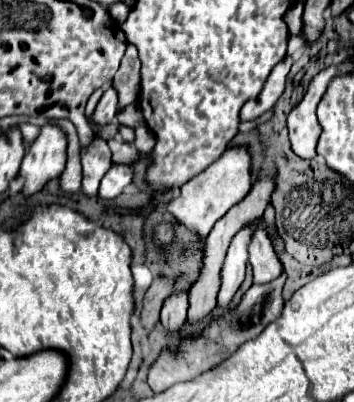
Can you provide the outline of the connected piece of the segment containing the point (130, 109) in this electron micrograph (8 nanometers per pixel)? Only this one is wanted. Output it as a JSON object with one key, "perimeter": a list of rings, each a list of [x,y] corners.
{"perimeter":[[[136,102],[134,104],[128,104],[126,108],[122,108],[116,118],[118,118],[120,124],[130,124],[130,128],[136,128],[136,126],[144,124],[144,118],[140,114],[140,106]]]}

